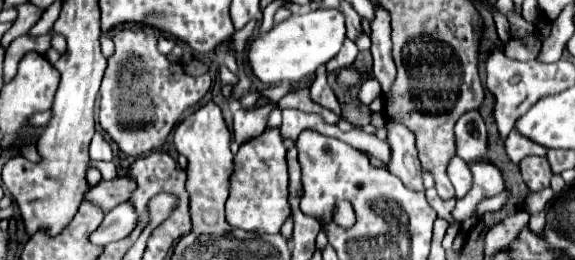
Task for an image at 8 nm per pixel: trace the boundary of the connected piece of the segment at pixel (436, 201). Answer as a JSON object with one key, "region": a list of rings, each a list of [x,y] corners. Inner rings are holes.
{"region":[[[432,188],[432,190],[426,190],[426,198],[428,198],[428,204],[436,210],[438,218],[448,220],[448,224],[456,224],[456,220],[452,218],[452,208],[454,208],[454,204],[456,204],[456,198],[452,198],[452,200],[442,200],[442,198],[436,194],[434,188]]]}

